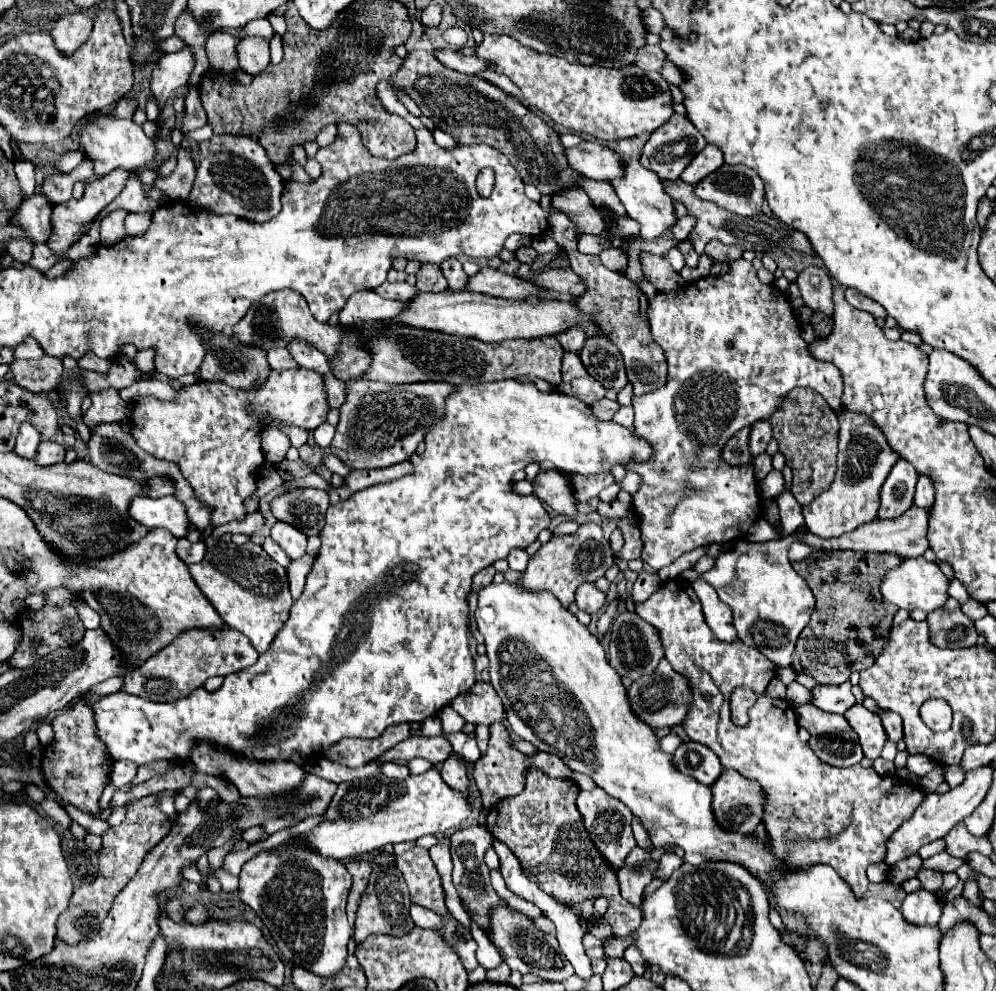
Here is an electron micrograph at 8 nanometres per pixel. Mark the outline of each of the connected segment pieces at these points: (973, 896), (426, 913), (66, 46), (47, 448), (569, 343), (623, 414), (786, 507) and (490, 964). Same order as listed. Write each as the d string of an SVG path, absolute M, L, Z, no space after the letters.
M974 874L964 882L964 892L962 892L964 898L968 898L970 902L974 902L976 906L980 906L980 890L978 890L978 882L974 878Z
M418 904L410 906L410 918L420 928L444 928L444 918L442 916L436 916L432 910L422 908Z
M74 12L74 14L62 16L50 34L54 38L56 48L68 54L80 48L84 40L88 40L88 32L92 32L92 18L84 12Z
M42 442L40 444L40 452L36 454L36 462L40 466L50 466L50 464L58 464L58 462L64 462L64 452L66 448L58 442Z
M572 328L572 332L562 332L562 334L558 336L558 342L562 344L564 350L574 352L574 354L580 354L580 352L582 352L582 346L584 346L584 342L586 342L586 336L584 336L584 332L576 332L576 330Z
M620 406L618 412L614 414L612 422L620 424L620 426L624 426L624 428L632 428L632 424L634 424L634 412L632 412L632 406Z
M780 494L776 498L776 502L780 508L780 520L784 526L784 534L792 534L794 530L798 530L804 524L802 506L796 502L796 498L792 494Z
M472 919L470 928L472 936L474 936L476 944L478 944L478 948L476 948L476 952L478 952L478 962L480 962L486 970L500 966L500 964L502 964L502 956L500 956L500 952L496 950L496 946L480 932L480 928L476 928L476 924L474 924Z

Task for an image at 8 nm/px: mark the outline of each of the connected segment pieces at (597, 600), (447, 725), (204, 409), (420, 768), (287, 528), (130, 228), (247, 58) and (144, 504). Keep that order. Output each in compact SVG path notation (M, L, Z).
M580 584L576 590L576 604L580 610L594 614L606 602L606 594L596 588L596 584Z
M446 706L446 708L442 708L442 710L440 710L440 714L438 714L438 718L442 720L444 734L462 732L462 728L464 728L464 724L466 724L466 720L464 720L460 714L456 714L456 712L452 710L452 706Z
M296 366L280 372L270 370L268 380L262 386L250 390L236 390L224 382L198 380L196 384L178 390L178 398L174 404L162 402L156 396L138 396L132 404L130 434L144 452L152 454L154 458L162 458L178 464L182 476L192 486L196 500L212 508L210 526L222 526L232 520L242 520L246 516L244 502L256 494L258 468L264 464L260 438L266 424L262 422L262 418L274 418L280 422L280 426L300 426L304 430L314 430L326 422L326 414L330 410L324 394L326 394L324 376L304 366Z
M414 758L408 763L408 768L411 775L422 774L428 771L432 767L432 764L422 758Z
M276 522L272 526L272 532L270 532L272 540L276 540L280 544L280 548L292 558L300 558L306 554L306 536L300 534L296 528L292 528L290 524L284 524L284 522Z
M130 212L126 216L126 232L128 232L128 236L144 234L148 230L150 222L152 222L152 214L136 214L136 212Z
M244 38L236 46L238 64L248 74L258 74L270 64L270 48L264 38Z
M136 496L128 506L128 514L132 520L144 524L146 528L166 528L178 538L186 536L188 518L184 514L184 506L174 496Z

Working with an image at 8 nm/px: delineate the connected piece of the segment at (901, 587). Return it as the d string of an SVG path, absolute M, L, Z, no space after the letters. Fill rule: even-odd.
M922 556L906 558L896 568L892 568L884 574L880 592L886 602L896 604L898 608L906 608L906 610L920 608L924 612L932 612L936 608L942 608L944 600L948 600L948 578L942 574L942 570L938 568L936 562L928 562Z

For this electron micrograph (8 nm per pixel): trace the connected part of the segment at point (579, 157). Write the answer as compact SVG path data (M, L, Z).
M584 140L578 146L566 148L564 156L572 170L592 180L612 180L624 172L620 156L594 142Z

